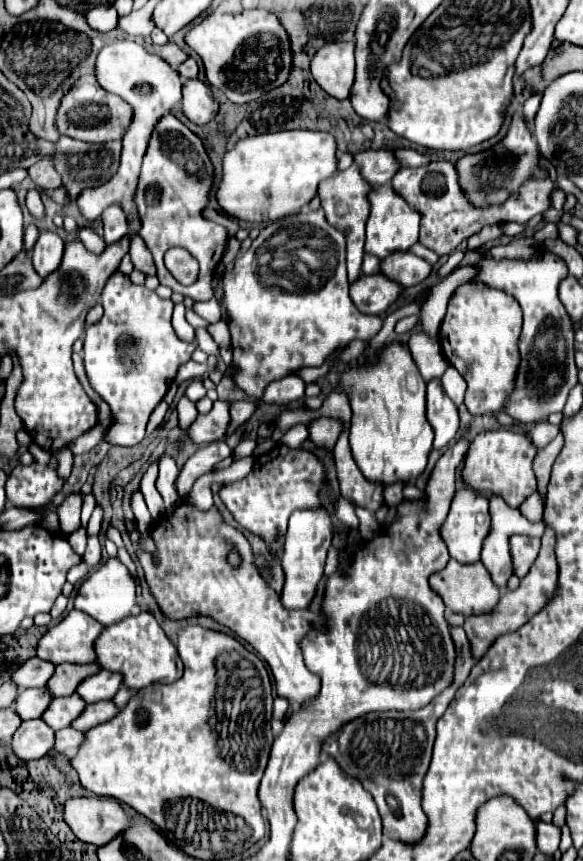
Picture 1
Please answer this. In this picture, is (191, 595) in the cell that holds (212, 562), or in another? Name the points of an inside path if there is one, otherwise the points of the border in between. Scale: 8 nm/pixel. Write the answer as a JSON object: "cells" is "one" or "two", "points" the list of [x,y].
{"cells":"one","points":[[191,587]]}

